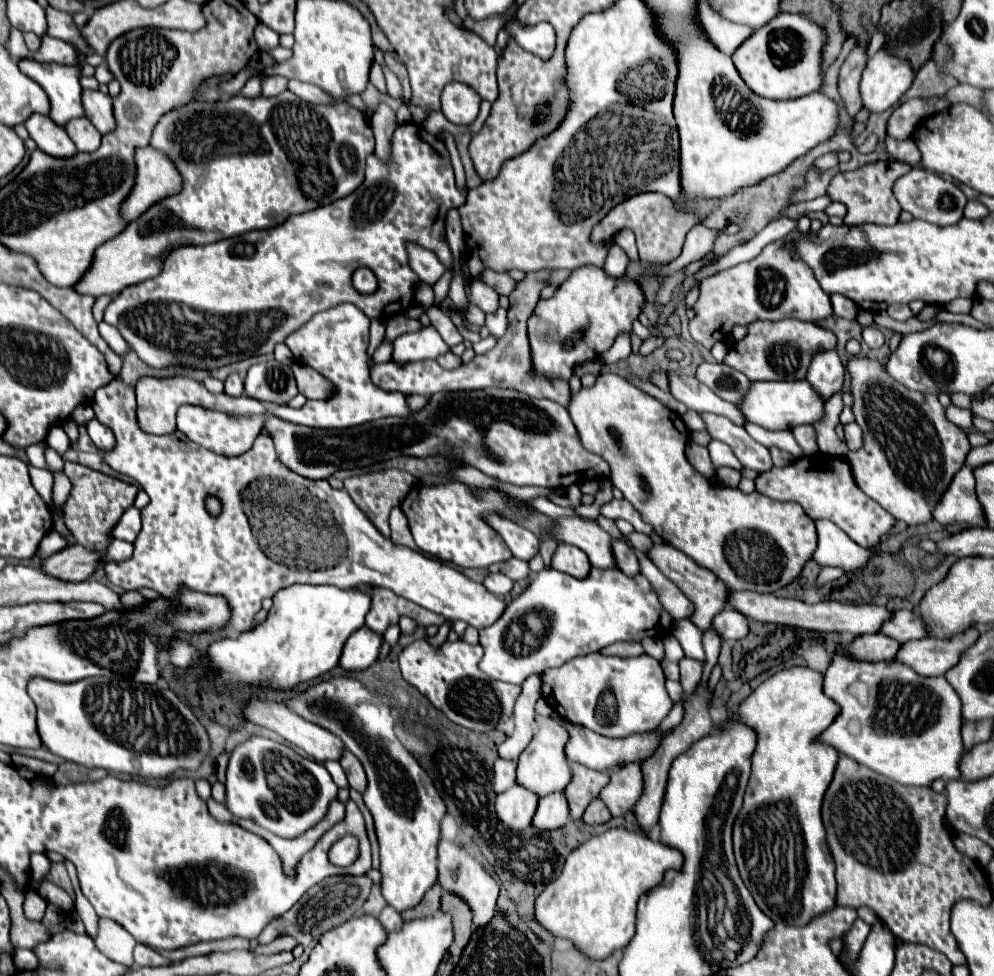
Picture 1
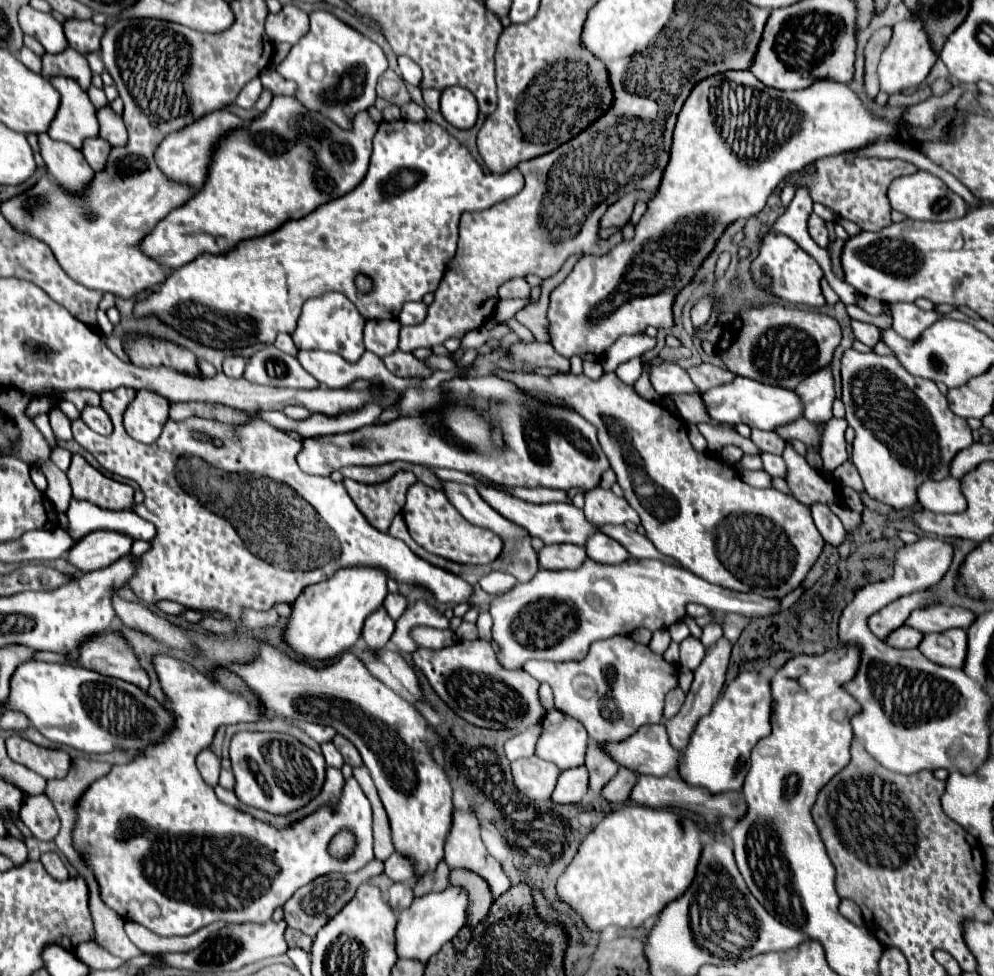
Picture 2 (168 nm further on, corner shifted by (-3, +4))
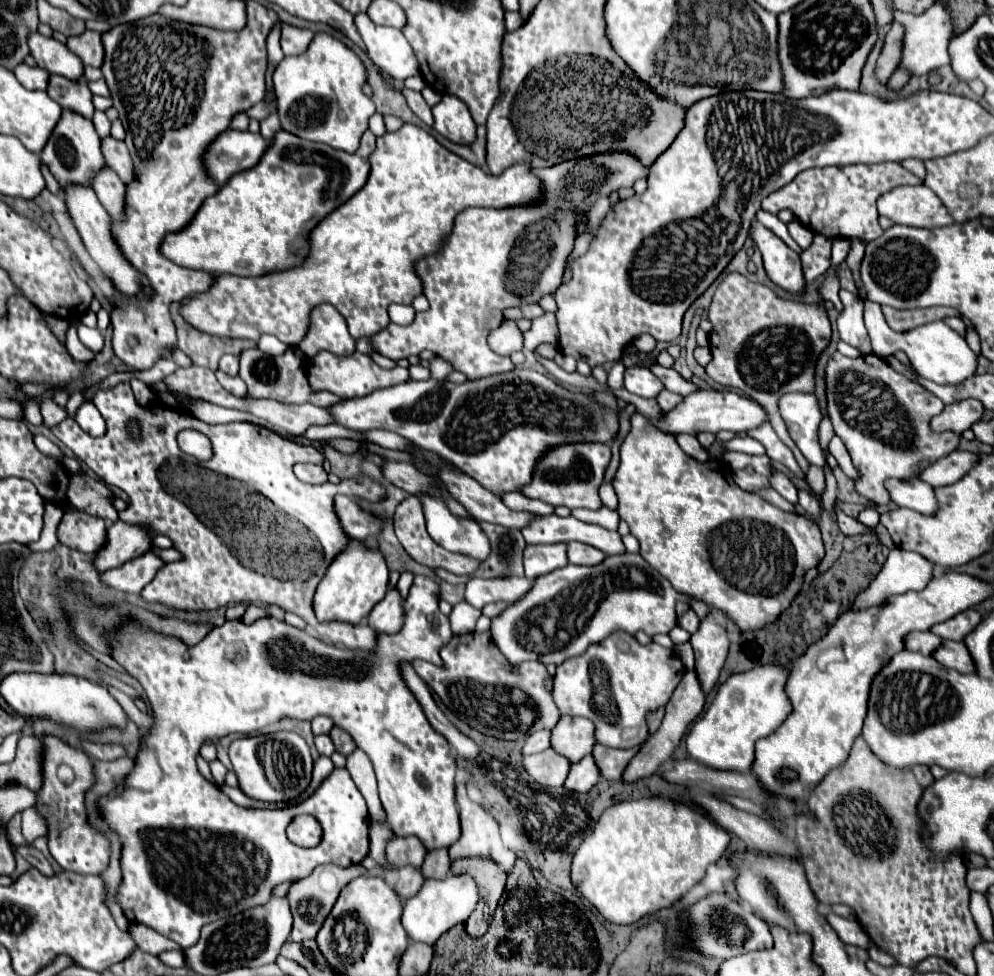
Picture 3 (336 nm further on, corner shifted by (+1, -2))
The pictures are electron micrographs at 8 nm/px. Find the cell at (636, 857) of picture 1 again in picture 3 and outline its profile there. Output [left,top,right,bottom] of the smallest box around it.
[570,798,730,924]

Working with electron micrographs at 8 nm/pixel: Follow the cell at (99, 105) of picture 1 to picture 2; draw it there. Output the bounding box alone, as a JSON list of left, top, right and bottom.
[98,106,128,146]

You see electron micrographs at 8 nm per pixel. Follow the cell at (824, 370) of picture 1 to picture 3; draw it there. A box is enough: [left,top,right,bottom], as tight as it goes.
[778,392,826,468]

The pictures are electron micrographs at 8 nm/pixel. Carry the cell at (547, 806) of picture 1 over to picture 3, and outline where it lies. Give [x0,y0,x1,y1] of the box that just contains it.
[564,756,600,792]

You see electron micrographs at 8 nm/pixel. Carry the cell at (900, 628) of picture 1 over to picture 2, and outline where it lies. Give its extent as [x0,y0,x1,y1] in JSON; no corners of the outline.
[906,604,976,632]

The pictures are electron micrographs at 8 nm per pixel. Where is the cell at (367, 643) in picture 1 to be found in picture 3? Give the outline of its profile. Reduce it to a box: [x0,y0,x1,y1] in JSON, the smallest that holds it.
[368,590,402,634]

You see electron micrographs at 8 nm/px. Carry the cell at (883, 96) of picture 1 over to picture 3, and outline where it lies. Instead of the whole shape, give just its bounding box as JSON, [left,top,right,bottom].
[892,4,952,76]

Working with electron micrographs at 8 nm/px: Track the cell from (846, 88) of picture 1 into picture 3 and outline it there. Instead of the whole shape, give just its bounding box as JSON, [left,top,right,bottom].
[876,22,902,84]

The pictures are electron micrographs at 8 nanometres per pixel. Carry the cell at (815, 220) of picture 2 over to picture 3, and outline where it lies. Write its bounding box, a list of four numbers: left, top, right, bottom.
[800,234,832,284]

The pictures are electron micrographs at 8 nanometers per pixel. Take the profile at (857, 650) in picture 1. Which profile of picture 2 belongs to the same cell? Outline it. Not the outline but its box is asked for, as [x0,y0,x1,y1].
[888,626,924,648]

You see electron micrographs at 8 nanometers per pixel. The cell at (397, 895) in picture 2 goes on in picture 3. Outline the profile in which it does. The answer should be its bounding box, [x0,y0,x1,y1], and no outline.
[394,868,424,902]

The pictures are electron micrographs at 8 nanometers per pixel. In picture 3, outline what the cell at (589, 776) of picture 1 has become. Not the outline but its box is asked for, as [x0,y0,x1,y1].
[592,746,640,782]

